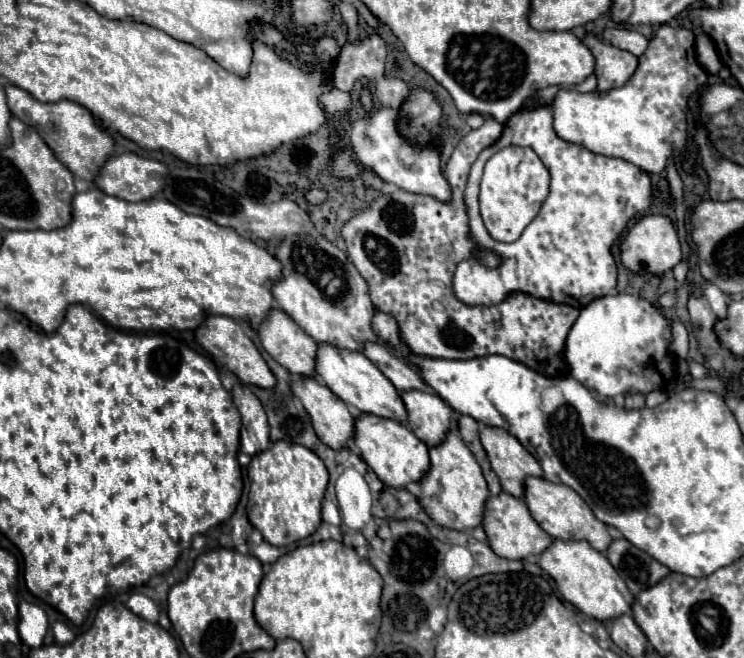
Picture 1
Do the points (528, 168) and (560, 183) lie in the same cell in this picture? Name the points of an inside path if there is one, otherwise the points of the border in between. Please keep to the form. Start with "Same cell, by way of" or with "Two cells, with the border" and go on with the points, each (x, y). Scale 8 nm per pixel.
Two cells, with the border (541, 205), (547, 199), (551, 176), (548, 174), (543, 162), (540, 162), (539, 156), (535, 151), (528, 147), (512, 146)

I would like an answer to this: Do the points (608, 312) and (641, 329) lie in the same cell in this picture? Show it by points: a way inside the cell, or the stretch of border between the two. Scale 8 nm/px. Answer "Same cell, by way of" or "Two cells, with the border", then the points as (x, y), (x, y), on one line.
Same cell, by way of (628, 319), (637, 329)

